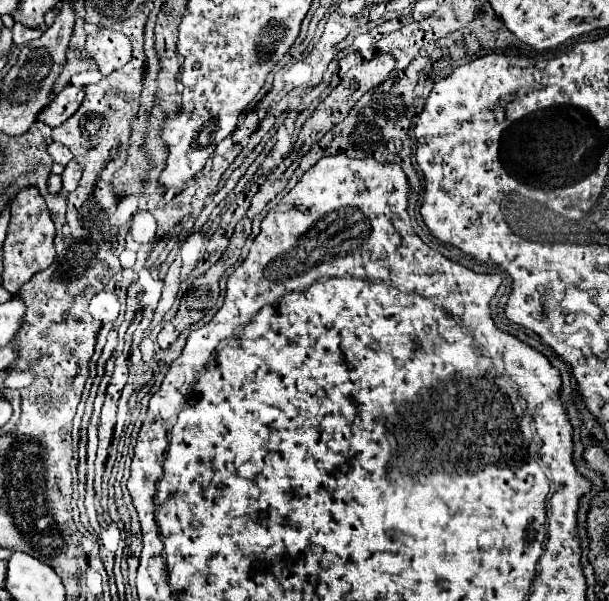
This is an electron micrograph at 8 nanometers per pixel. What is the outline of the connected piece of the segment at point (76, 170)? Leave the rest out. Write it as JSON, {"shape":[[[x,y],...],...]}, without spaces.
{"shape":[[[70,161],[62,173],[62,183],[64,183],[64,191],[72,193],[78,183],[80,183],[80,177],[82,177],[82,165],[76,163],[76,161]]]}

